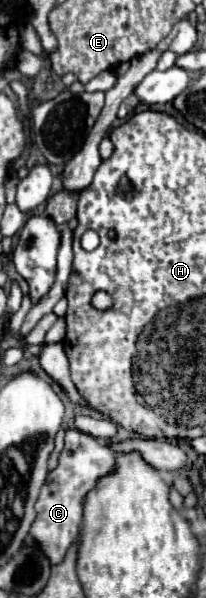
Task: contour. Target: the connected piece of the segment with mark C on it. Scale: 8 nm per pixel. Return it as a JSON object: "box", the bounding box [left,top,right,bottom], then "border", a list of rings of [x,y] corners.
{"box":[28,429,116,565],"border":[[[78,429],[66,431],[64,451],[60,453],[58,467],[48,473],[48,479],[40,491],[40,497],[36,501],[36,519],[28,533],[28,539],[38,545],[42,553],[46,553],[50,565],[58,565],[66,557],[66,551],[72,547],[72,543],[78,539],[84,495],[96,485],[96,479],[112,473],[114,467],[116,461],[108,445]]]}

